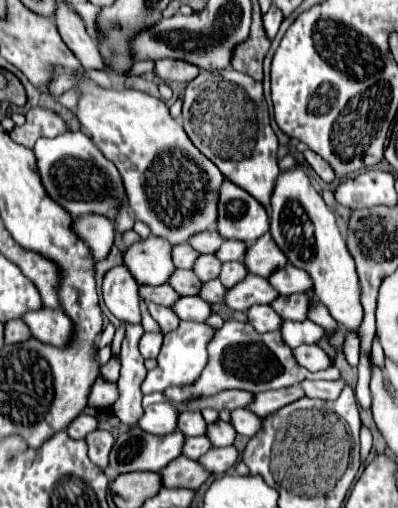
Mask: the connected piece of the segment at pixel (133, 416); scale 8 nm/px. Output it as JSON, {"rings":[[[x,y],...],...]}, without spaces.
{"rings":[[[124,323],[124,327],[126,327],[126,335],[124,335],[122,349],[120,349],[122,369],[120,369],[120,379],[118,379],[120,397],[116,405],[112,405],[112,413],[126,427],[134,427],[144,413],[140,385],[146,377],[146,367],[138,351],[138,343],[140,343],[140,337],[144,335],[144,327],[140,323]]]}

